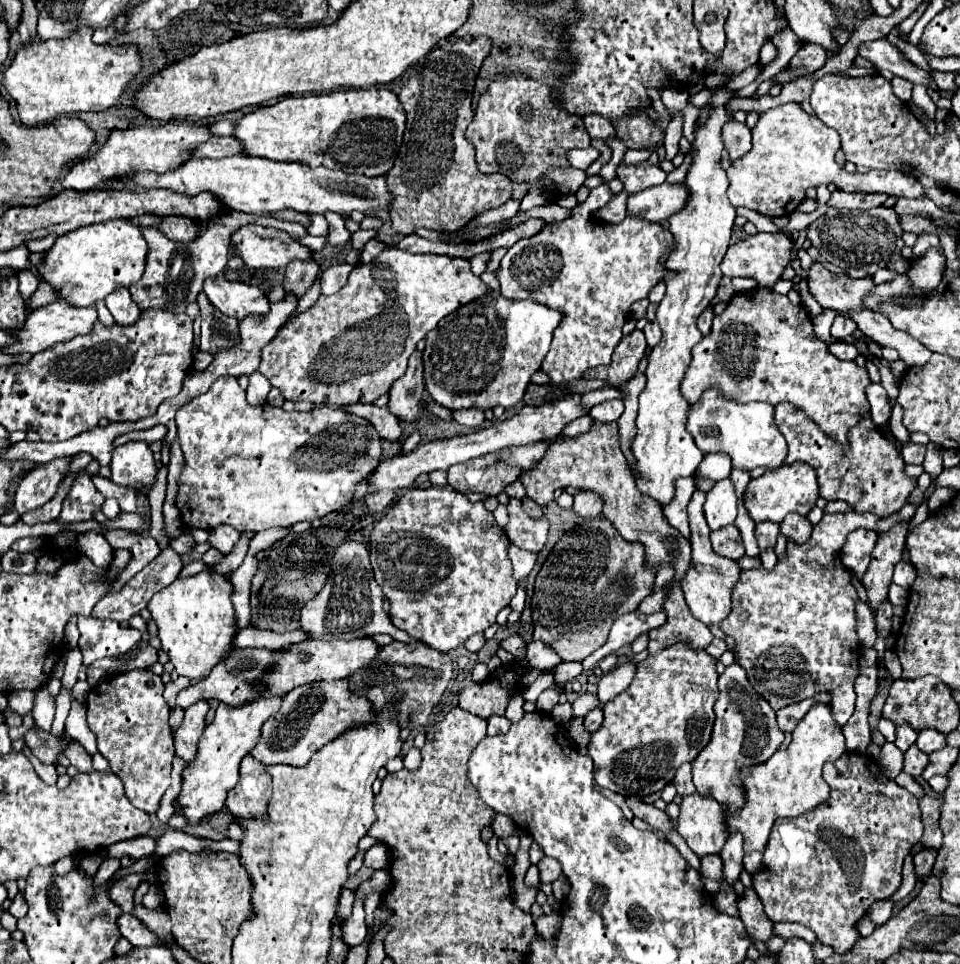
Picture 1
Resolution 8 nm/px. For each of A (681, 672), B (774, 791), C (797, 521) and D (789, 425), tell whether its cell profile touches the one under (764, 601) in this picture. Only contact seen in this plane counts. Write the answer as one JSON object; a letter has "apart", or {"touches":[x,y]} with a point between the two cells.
{"A":"apart","B":{"touches":[832,716]},"C":{"touches":[805,540]},"D":{"touches":[876,514]}}

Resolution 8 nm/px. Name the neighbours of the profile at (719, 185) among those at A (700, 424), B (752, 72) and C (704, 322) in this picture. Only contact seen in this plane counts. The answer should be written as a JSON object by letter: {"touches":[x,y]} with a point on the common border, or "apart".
{"A":{"touches":[690,433]},"B":{"touches":[728,85]},"C":{"touches":[696,321]}}

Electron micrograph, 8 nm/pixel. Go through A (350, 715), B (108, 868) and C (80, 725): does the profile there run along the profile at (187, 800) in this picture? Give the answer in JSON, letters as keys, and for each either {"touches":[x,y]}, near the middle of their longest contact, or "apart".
{"A":{"touches":[262,725]},"B":"apart","C":"apart"}

